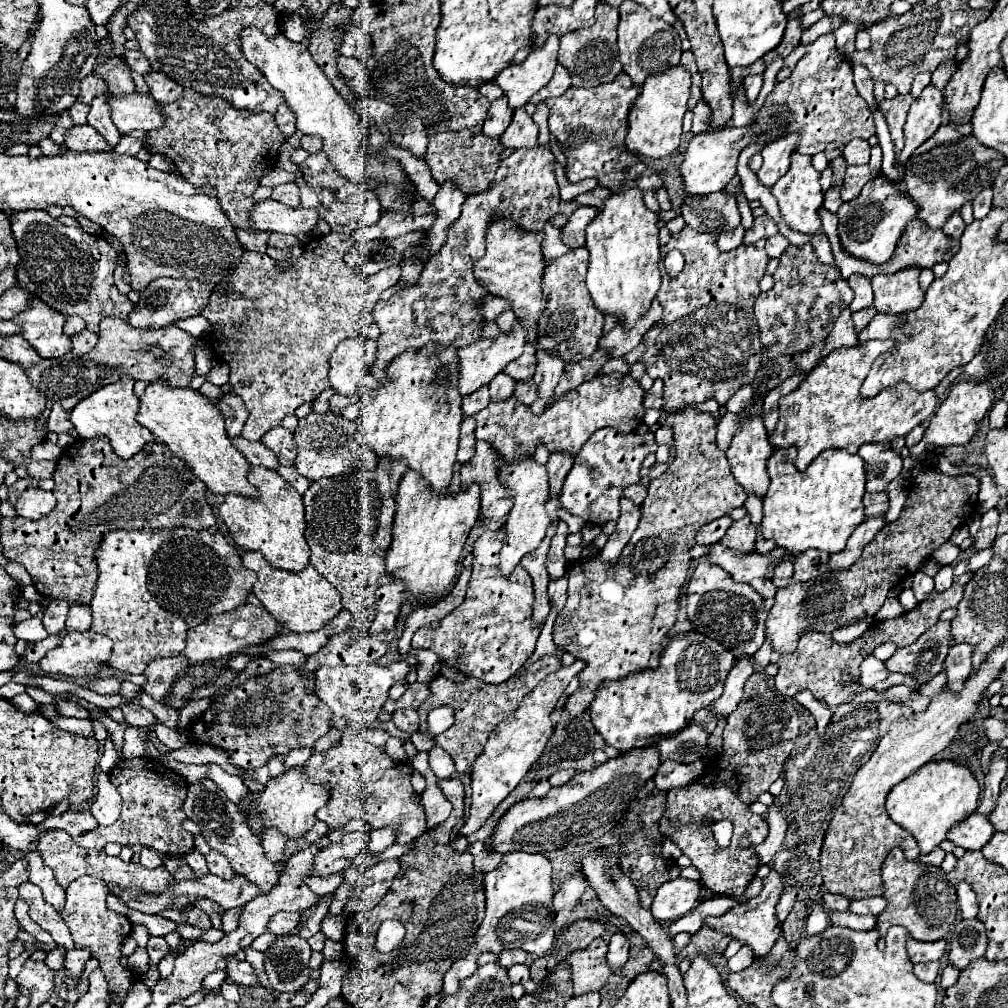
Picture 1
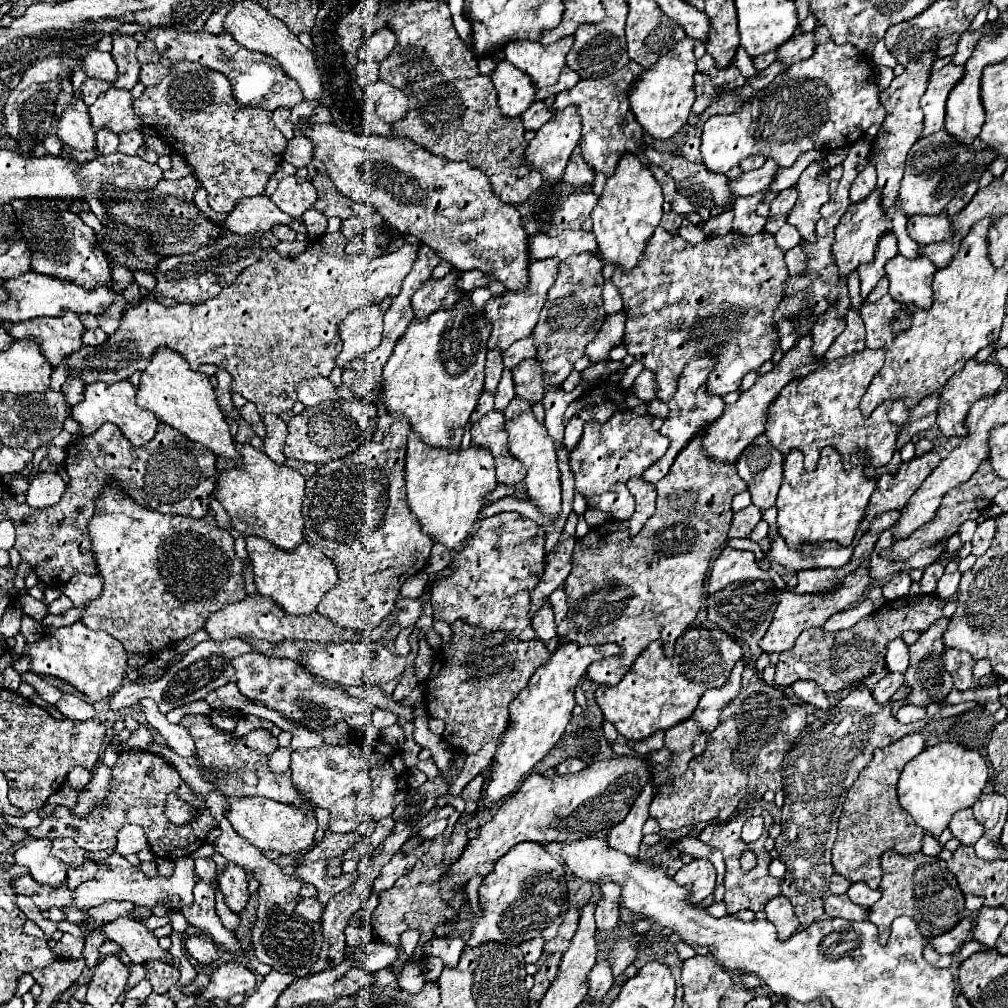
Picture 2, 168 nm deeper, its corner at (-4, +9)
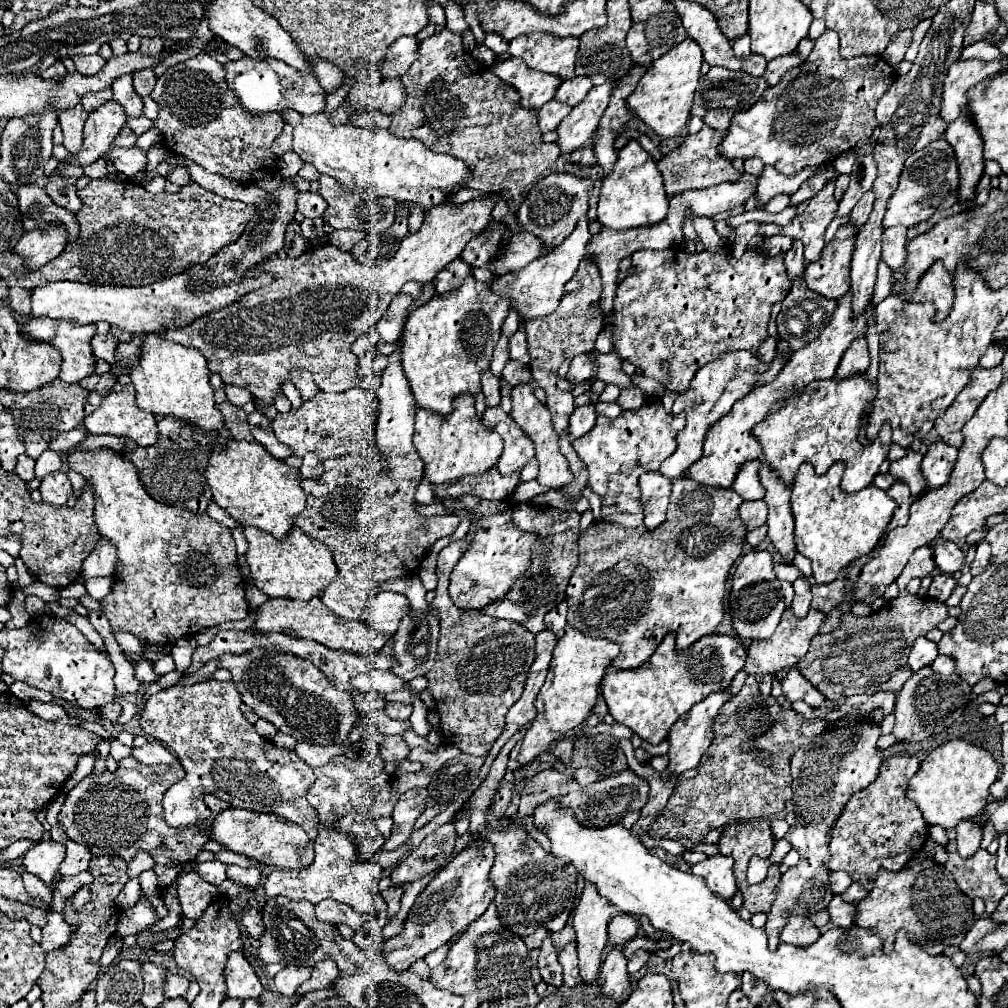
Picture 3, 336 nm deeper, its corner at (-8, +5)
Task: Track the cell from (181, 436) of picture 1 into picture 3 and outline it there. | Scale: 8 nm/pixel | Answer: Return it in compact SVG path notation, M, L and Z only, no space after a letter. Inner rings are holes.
M154 333L144 337L140 363L130 371L132 385L136 387L136 407L162 417L176 417L192 427L204 431L224 429L222 413L214 403L214 389L208 381L210 369L200 351L166 341Z

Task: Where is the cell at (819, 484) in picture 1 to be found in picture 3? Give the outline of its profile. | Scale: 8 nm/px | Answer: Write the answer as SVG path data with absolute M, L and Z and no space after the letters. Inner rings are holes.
M844 461L834 463L824 475L816 475L810 463L802 463L794 477L790 503L796 525L796 551L812 561L816 583L834 581L840 569L852 559L868 555L876 547L894 511L894 499L874 485L868 485L858 493L844 493L840 488L844 471Z

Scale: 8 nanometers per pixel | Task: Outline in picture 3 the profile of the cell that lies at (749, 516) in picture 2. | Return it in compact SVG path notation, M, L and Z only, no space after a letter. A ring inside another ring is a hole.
M744 501L740 505L740 519L746 525L748 531L760 527L766 523L766 515L768 515L768 507L764 505L764 501Z

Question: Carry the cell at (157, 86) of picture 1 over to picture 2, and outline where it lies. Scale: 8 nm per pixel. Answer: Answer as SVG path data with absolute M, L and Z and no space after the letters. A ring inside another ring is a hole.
M146 63L140 69L140 83L144 83L146 87L156 85L164 75L168 73L168 67L164 63Z

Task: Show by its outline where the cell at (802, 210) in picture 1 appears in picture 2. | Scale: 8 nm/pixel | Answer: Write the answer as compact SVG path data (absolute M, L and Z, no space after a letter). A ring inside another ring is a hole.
M812 163L794 185L798 189L798 201L790 211L788 223L798 229L804 241L816 241L816 223L820 221L820 207L830 199L828 181L828 173L820 167L820 163Z

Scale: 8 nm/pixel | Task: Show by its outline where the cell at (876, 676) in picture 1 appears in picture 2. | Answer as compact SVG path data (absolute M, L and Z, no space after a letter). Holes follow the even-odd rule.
M898 637L894 641L890 641L888 645L888 653L886 653L886 665L888 665L888 671L894 673L894 671L900 671L904 673L906 667L908 667L908 645Z

